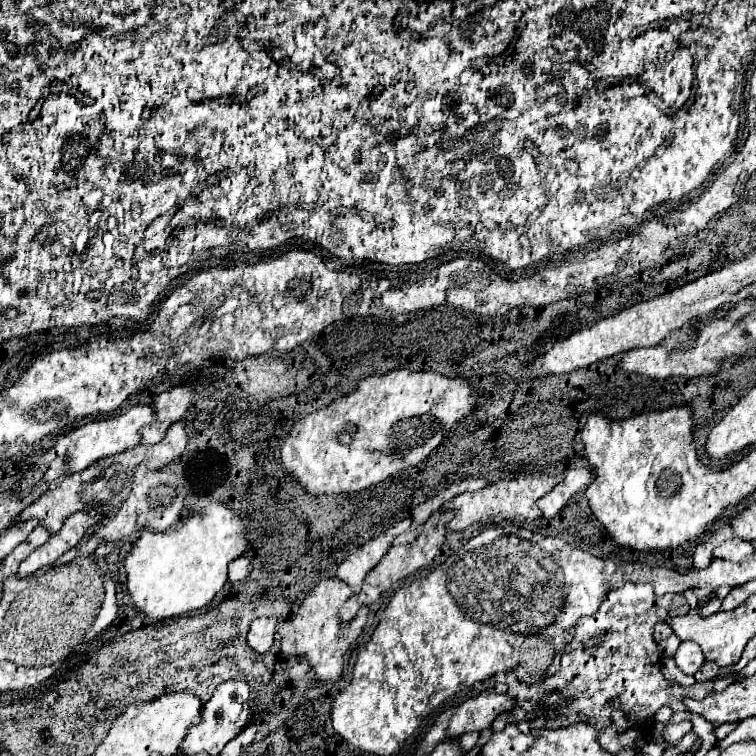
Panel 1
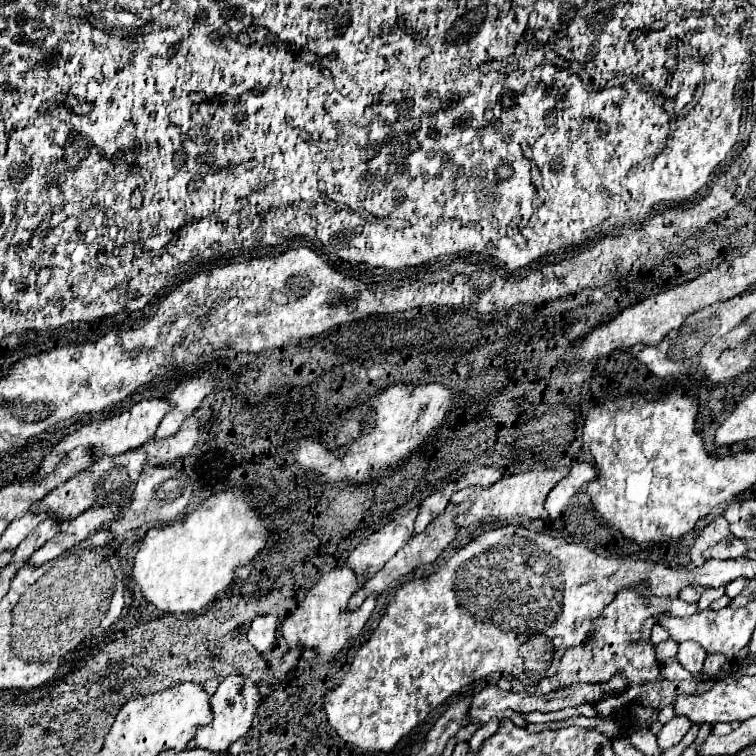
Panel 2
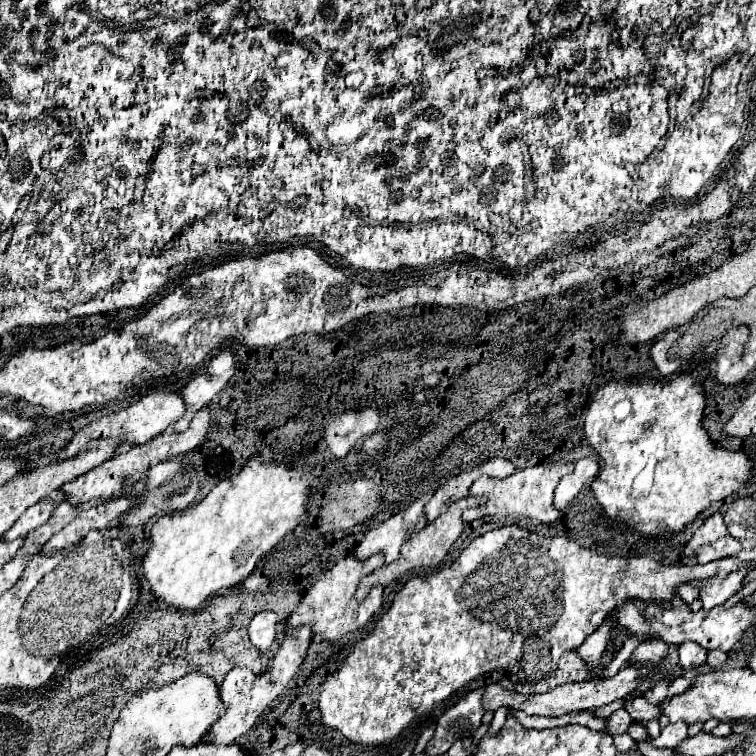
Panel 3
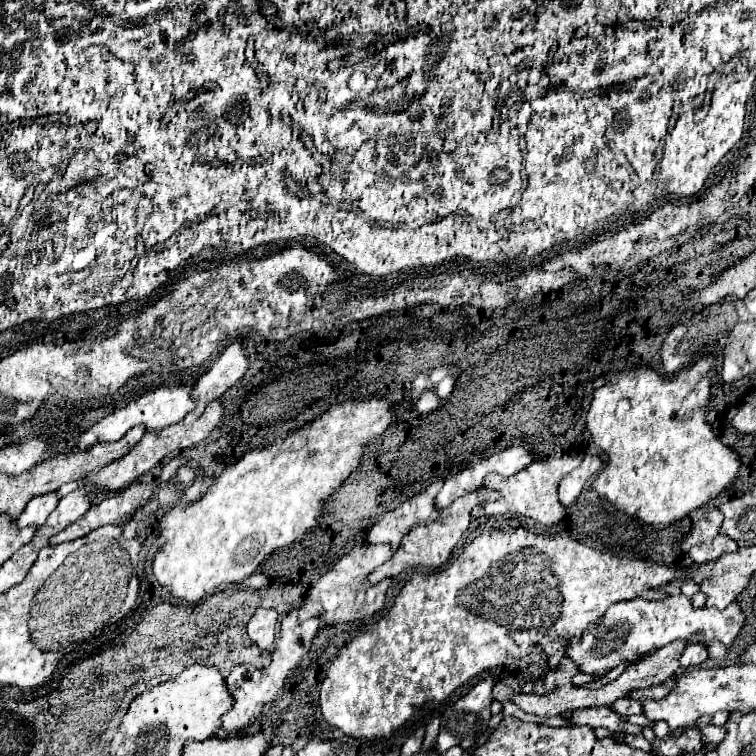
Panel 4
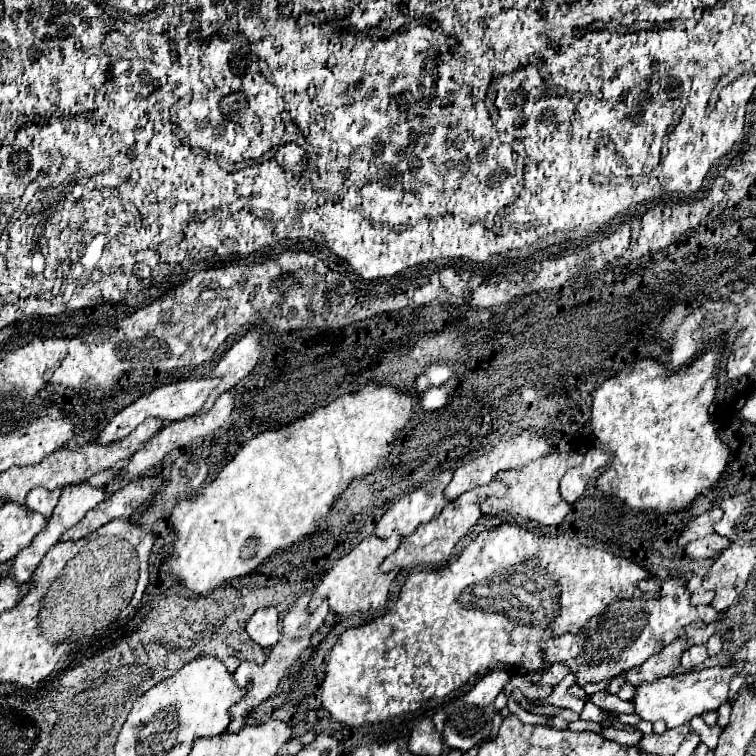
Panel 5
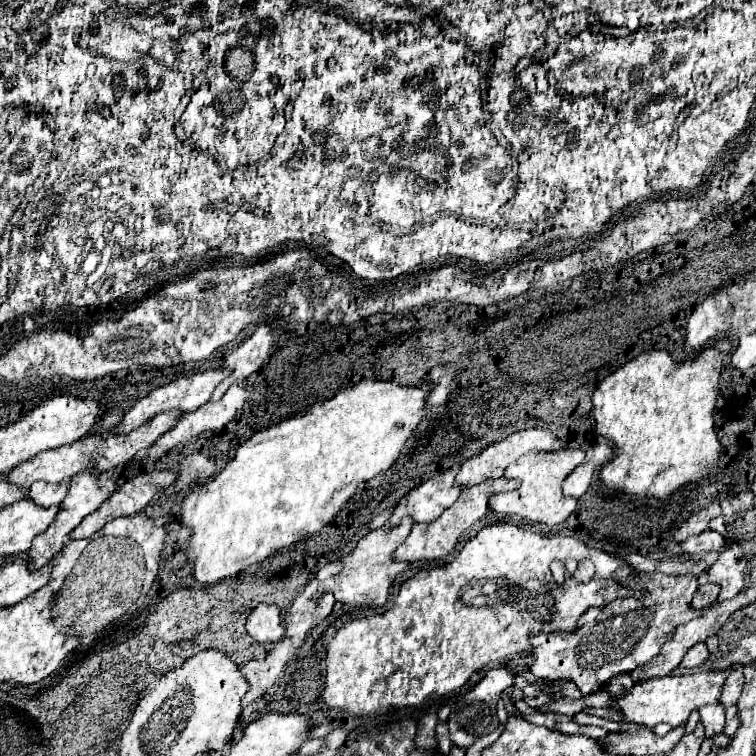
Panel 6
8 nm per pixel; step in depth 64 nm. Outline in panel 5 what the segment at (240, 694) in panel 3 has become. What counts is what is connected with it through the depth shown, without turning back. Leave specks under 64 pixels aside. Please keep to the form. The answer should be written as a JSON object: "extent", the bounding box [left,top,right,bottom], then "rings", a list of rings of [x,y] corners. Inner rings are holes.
{"extent":[232,592,328,718],"rings":[[[306,592],[306,594],[296,602],[296,606],[284,616],[284,620],[282,620],[282,638],[280,638],[280,642],[268,652],[266,662],[264,662],[264,664],[244,662],[244,664],[240,664],[238,670],[234,672],[236,682],[246,688],[246,696],[232,706],[232,718],[238,718],[238,716],[242,716],[242,714],[246,714],[246,712],[256,710],[264,700],[270,698],[270,694],[276,692],[278,682],[280,682],[280,678],[284,676],[284,672],[298,660],[300,652],[310,644],[310,636],[314,634],[314,630],[322,626],[324,618],[326,618],[326,614],[328,614],[328,602],[324,600],[320,608],[316,608],[314,612],[308,612],[310,594],[312,594],[312,592]]]}

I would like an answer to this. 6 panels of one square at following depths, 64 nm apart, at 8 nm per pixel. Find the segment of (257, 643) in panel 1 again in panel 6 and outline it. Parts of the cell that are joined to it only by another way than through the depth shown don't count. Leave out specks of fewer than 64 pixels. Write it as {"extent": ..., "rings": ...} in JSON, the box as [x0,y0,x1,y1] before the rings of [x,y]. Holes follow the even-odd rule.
{"extent":[246,604,282,644],"rings":[[[258,604],[246,620],[246,630],[248,634],[260,642],[260,644],[270,644],[274,640],[282,638],[282,620],[280,620],[280,610],[270,604]]]}

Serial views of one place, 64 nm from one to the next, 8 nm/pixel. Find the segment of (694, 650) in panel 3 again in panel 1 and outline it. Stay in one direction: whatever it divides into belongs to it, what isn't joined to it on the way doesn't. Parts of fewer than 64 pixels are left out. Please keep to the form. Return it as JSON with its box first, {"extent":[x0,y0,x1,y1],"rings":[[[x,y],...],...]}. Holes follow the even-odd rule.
{"extent":[674,642,704,674],"rings":[[[682,642],[674,660],[682,672],[696,674],[698,668],[704,664],[704,654],[696,642]]]}

